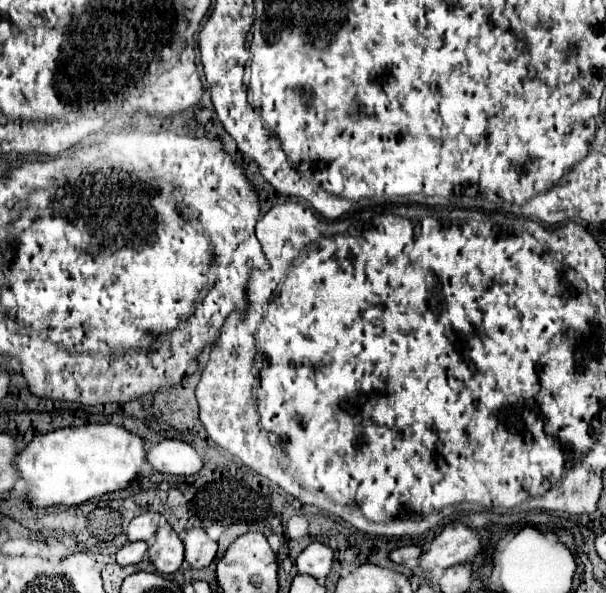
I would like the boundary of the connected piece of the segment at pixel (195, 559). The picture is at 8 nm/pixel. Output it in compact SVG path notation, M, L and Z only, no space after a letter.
M203 528L187 530L183 544L185 544L185 560L191 564L191 568L205 568L215 560L217 542L213 542Z

